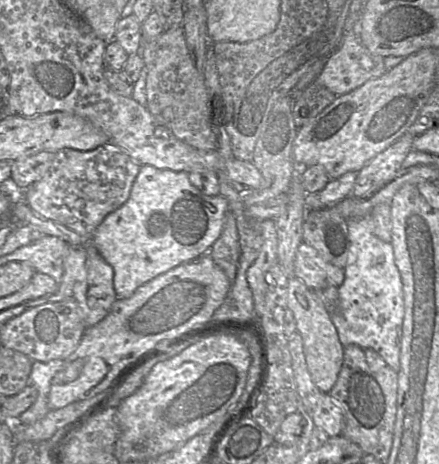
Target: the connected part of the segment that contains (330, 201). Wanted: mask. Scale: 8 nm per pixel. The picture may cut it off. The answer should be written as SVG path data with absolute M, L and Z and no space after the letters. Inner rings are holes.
M347 172L329 183L320 191L305 195L304 203L307 209L334 207L338 202L351 196L357 173Z

